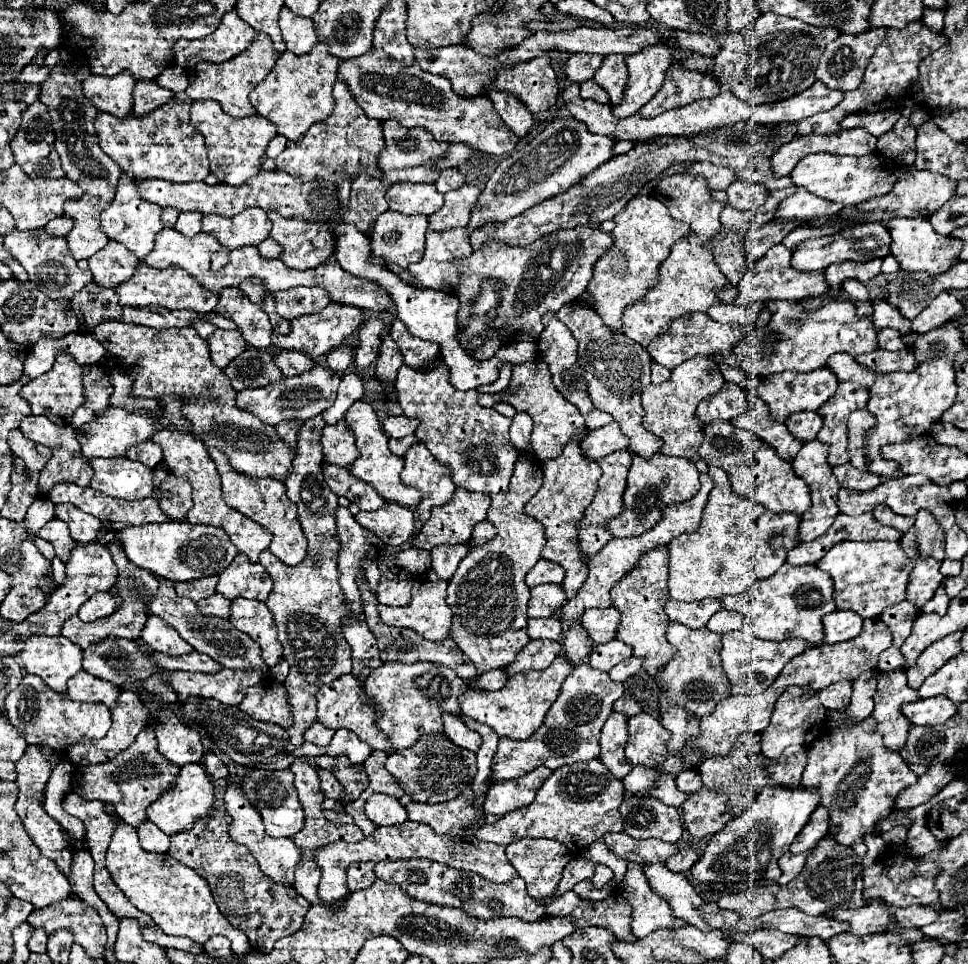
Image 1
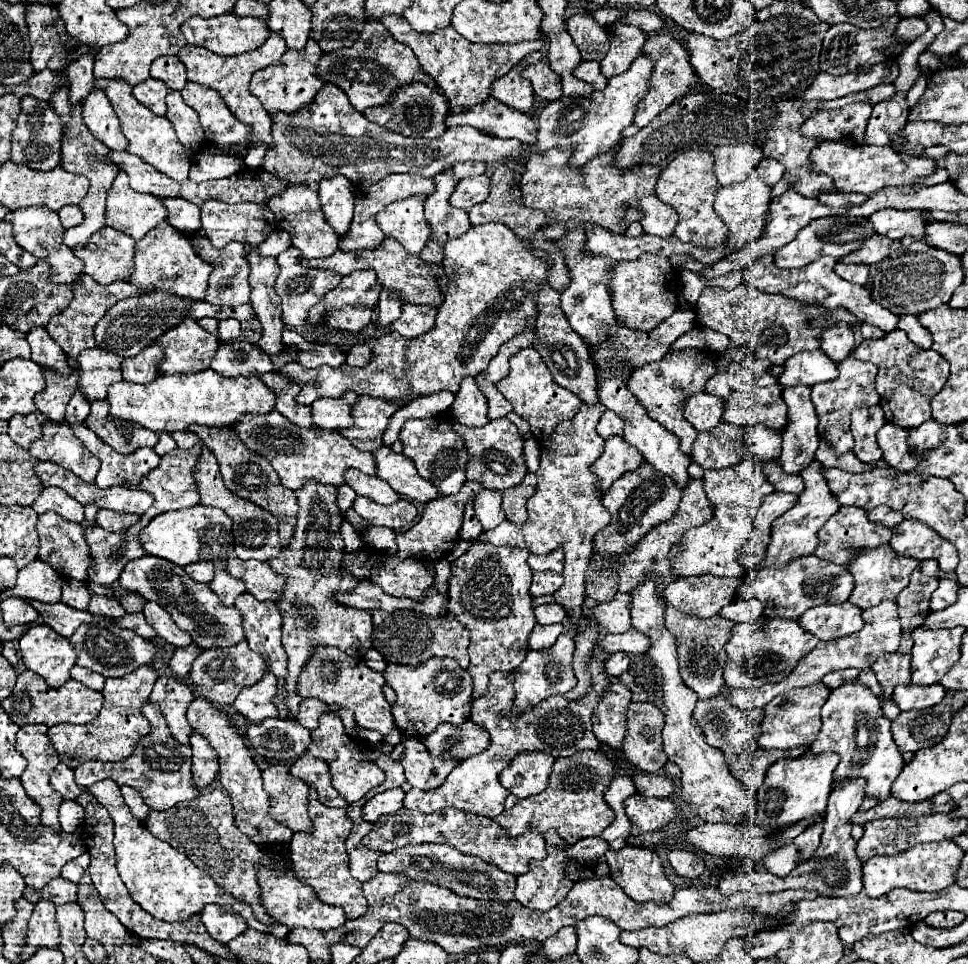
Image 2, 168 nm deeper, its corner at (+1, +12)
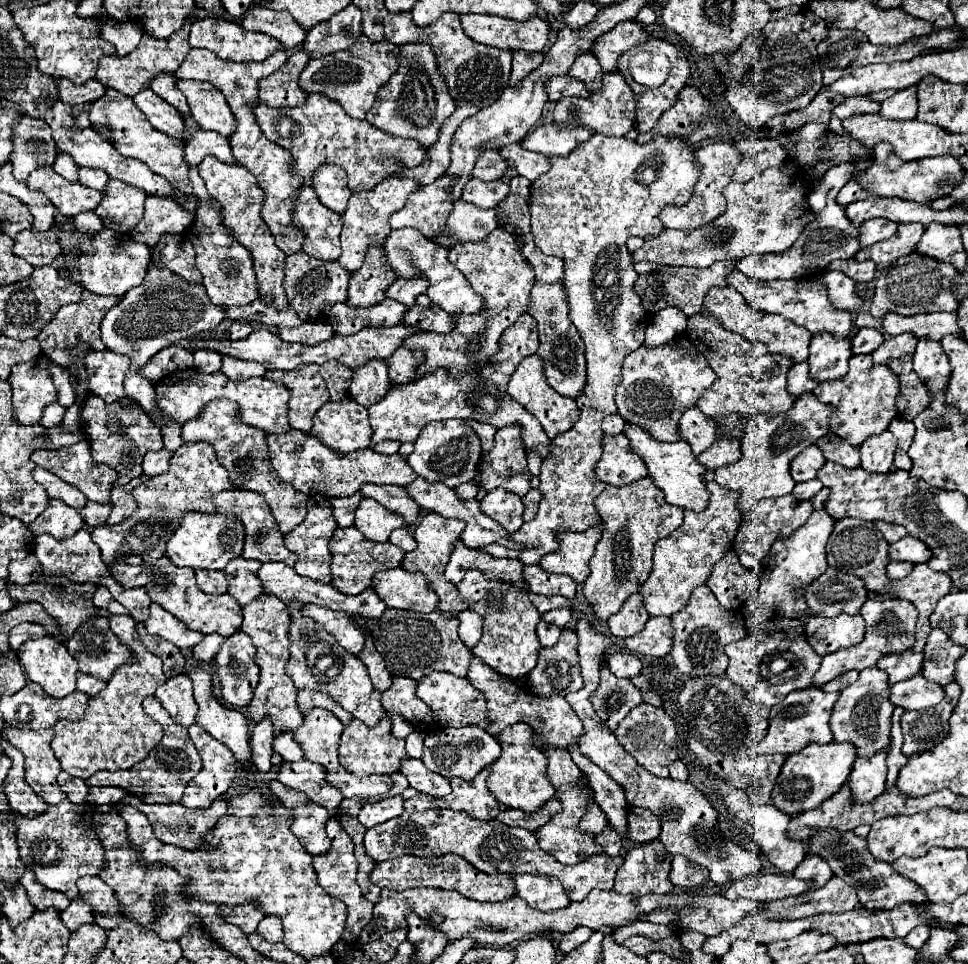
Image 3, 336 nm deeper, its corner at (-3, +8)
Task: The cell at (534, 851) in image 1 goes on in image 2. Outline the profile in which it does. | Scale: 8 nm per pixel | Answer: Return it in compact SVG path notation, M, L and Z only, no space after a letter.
M550 851L544 861L532 861L526 875L516 877L516 899L532 911L548 911L556 907L572 889L572 881L564 873L566 851Z

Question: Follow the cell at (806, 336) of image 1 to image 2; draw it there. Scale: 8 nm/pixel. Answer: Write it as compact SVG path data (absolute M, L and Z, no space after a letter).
M740 285L732 291L724 291L722 287L704 287L696 303L696 315L698 323L724 333L732 345L752 345L758 359L768 359L774 365L784 365L788 357L800 351L820 349L822 331L818 327L810 327L812 317L822 317L826 321L846 321L850 327L856 323L856 317L852 317L842 307L830 313L818 305L808 305L780 293L770 295L748 285Z

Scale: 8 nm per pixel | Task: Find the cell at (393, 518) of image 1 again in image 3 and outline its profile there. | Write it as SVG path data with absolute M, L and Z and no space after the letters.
M362 499L356 509L356 523L354 523L366 539L370 541L388 541L390 533L398 527L406 527L402 515L382 507L374 499Z

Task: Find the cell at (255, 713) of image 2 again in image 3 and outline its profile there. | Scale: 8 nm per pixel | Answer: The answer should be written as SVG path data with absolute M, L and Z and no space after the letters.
M262 717L258 723L254 723L250 749L252 749L252 765L258 771L270 771L270 767L272 767L272 763L270 763L272 737L274 737L274 729L272 729L272 721L268 717Z

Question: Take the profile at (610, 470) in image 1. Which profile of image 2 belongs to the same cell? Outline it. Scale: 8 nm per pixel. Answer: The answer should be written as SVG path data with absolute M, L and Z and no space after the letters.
M608 437L602 457L590 469L594 475L600 477L600 483L602 483L600 487L602 491L606 491L606 487L610 487L624 473L636 471L636 467L640 467L642 461L644 459L640 451L628 445L622 437Z

